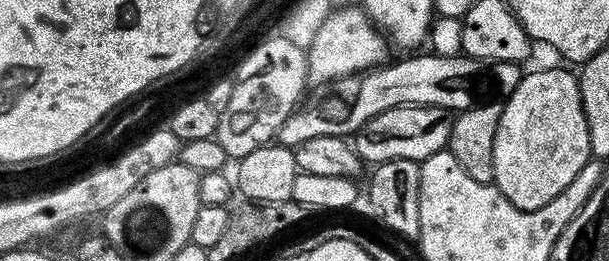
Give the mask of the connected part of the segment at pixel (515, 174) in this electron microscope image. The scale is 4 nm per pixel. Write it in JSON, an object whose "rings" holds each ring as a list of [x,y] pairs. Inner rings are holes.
{"rings":[[[565,69],[526,72],[519,87],[501,105],[499,131],[495,131],[493,180],[498,191],[507,195],[515,207],[535,211],[551,203],[589,160],[589,128],[578,78]]]}

